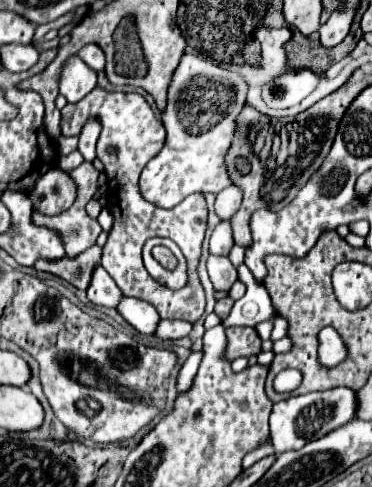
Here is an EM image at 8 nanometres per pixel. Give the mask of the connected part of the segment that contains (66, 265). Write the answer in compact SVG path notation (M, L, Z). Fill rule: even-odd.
M92 245L92 249L80 253L76 259L60 259L60 261L36 261L36 271L46 271L52 273L64 281L68 281L70 285L74 285L76 289L86 291L92 279L92 273L96 269L96 265L100 263L100 255L102 255L102 247L100 245Z

